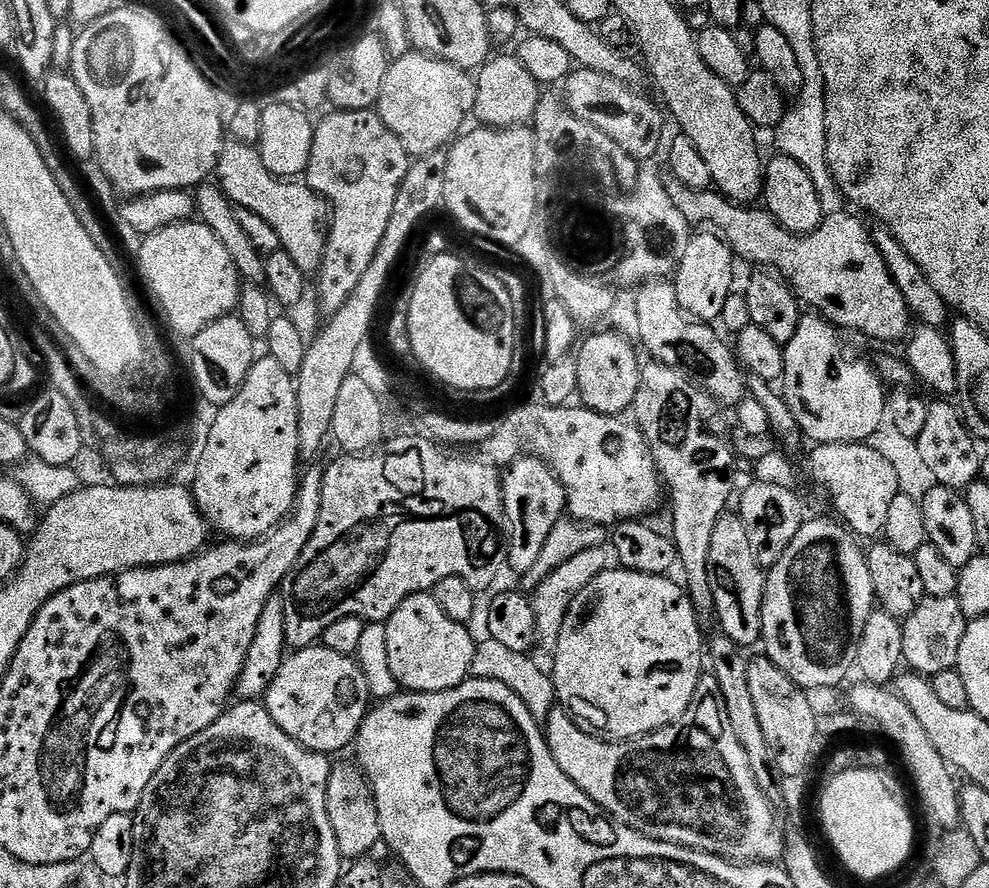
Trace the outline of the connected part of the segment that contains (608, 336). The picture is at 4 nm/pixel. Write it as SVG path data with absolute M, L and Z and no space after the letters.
M596 332L583 337L578 359L578 396L583 407L592 408L604 416L623 417L624 411L636 402L642 360L636 357L637 345L616 332Z

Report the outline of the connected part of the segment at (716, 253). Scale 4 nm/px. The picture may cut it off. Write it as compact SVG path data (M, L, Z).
M700 230L683 245L684 253L674 268L676 300L683 312L694 320L705 322L719 321L722 306L726 306L726 298L733 291L732 279L736 276L736 268L732 247L725 242L723 236L712 230Z

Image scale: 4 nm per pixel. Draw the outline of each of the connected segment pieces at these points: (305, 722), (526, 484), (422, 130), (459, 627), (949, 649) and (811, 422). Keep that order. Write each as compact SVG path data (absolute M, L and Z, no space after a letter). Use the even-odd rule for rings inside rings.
M313 646L293 651L285 659L264 693L262 703L270 718L294 742L311 752L333 754L355 741L368 714L370 695L363 670L353 657Z
M534 455L519 456L512 464L503 469L502 498L504 499L504 518L506 521L506 564L517 574L523 574L534 566L550 530L565 519L568 495L559 478L552 469Z
M409 54L389 63L378 111L398 142L406 146L409 157L415 158L451 145L461 135L475 106L476 82L469 73L433 56Z
M419 592L403 600L386 621L386 655L390 658L390 671L399 687L409 692L441 692L463 684L469 679L477 645L468 631L465 625L454 622L454 618L446 618L438 602L434 602L427 592Z
M955 596L950 598L927 597L903 621L904 633L902 634L902 650L904 651L903 663L911 671L931 678L934 674L942 674L942 670L956 667L958 662L958 646L962 646L962 634L966 634L968 620L962 614L962 606L956 601Z
M819 314L801 315L798 334L783 345L784 379L782 395L796 419L796 427L816 444L858 444L871 441L872 435L885 423L886 385L871 363L855 356L844 345L841 329Z

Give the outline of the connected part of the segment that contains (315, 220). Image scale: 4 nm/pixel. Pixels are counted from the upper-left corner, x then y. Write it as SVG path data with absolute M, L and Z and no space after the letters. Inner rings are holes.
M234 139L225 143L216 163L215 179L236 208L254 210L258 218L264 219L280 239L283 252L294 258L294 266L306 274L320 271L324 248L328 244L330 213L324 197L304 182L293 182L270 174L260 157L259 147L243 144Z

